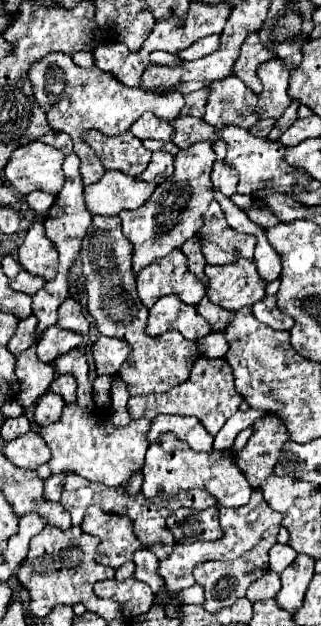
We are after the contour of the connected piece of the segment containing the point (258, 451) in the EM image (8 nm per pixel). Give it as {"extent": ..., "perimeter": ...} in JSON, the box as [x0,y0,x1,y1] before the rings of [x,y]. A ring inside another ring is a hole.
{"extent":[236,412,290,488],"perimeter":[[[274,412],[260,416],[252,428],[254,432],[244,450],[236,456],[236,464],[246,474],[250,486],[258,488],[274,472],[284,444],[290,442],[290,432]]]}

